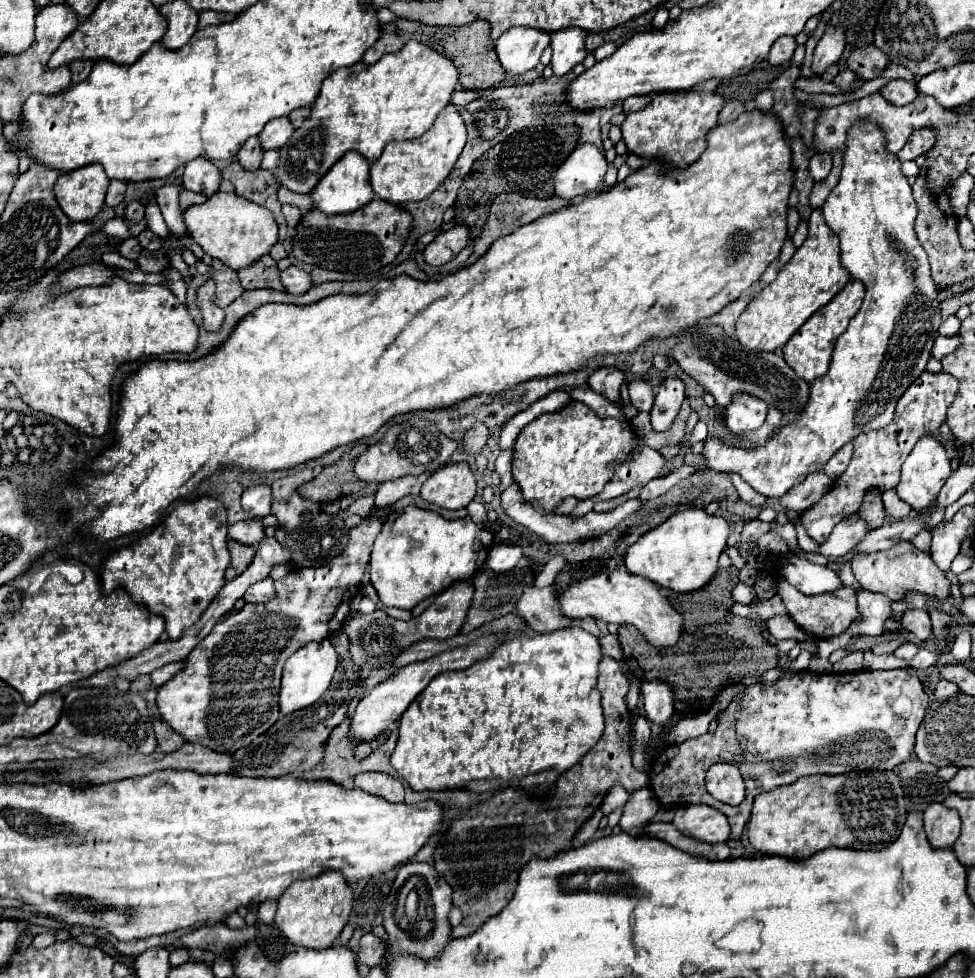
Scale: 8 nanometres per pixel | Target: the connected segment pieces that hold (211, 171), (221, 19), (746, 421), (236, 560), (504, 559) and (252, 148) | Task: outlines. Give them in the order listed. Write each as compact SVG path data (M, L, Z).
M194 159L186 165L184 169L184 189L188 191L196 191L196 193L204 193L204 195L214 195L218 191L220 185L220 171L218 167L208 161L208 159Z
M202 11L200 13L200 23L198 27L206 27L206 25L220 25L220 23L226 23L226 21L232 21L236 19L234 13L218 13L218 11Z
M736 395L732 405L726 409L726 427L736 435L746 435L762 427L766 419L768 405L762 399L754 399L750 395Z
M234 539L228 541L228 551L232 555L232 563L230 567L236 571L236 575L240 575L240 571L244 571L244 567L248 567L248 563L252 563L252 555L254 555L254 547L250 545L242 545L236 543Z
M496 543L488 551L486 565L492 571L496 571L496 573L508 573L508 571L512 571L518 565L520 559L522 559L522 549L518 545L512 545L512 543Z
M258 137L248 139L248 141L244 143L244 147L238 151L238 159L240 159L242 167L248 169L248 171L260 169L262 157L264 157L264 149L260 147L260 139L258 139Z

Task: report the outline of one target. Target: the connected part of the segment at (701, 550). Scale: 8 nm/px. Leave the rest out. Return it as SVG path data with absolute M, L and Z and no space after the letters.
M688 507L670 515L658 527L646 531L624 555L626 569L642 575L660 587L676 593L690 593L704 587L718 569L718 557L726 547L728 521L718 515L708 515L700 507Z

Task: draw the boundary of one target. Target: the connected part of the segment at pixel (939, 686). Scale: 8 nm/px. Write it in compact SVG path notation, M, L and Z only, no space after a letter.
M940 679L940 681L936 683L936 687L934 687L934 697L936 697L936 699L946 699L946 697L952 697L952 695L956 695L956 693L958 693L958 687L952 685L950 681L944 681L944 679Z

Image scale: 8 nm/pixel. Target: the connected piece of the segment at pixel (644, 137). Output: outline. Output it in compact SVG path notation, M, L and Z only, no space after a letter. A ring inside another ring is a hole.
M676 91L658 93L644 109L628 113L620 125L622 137L630 153L650 159L666 159L676 167L694 163L706 149L706 133L716 125L718 113L724 107L724 99L718 93L704 91Z

